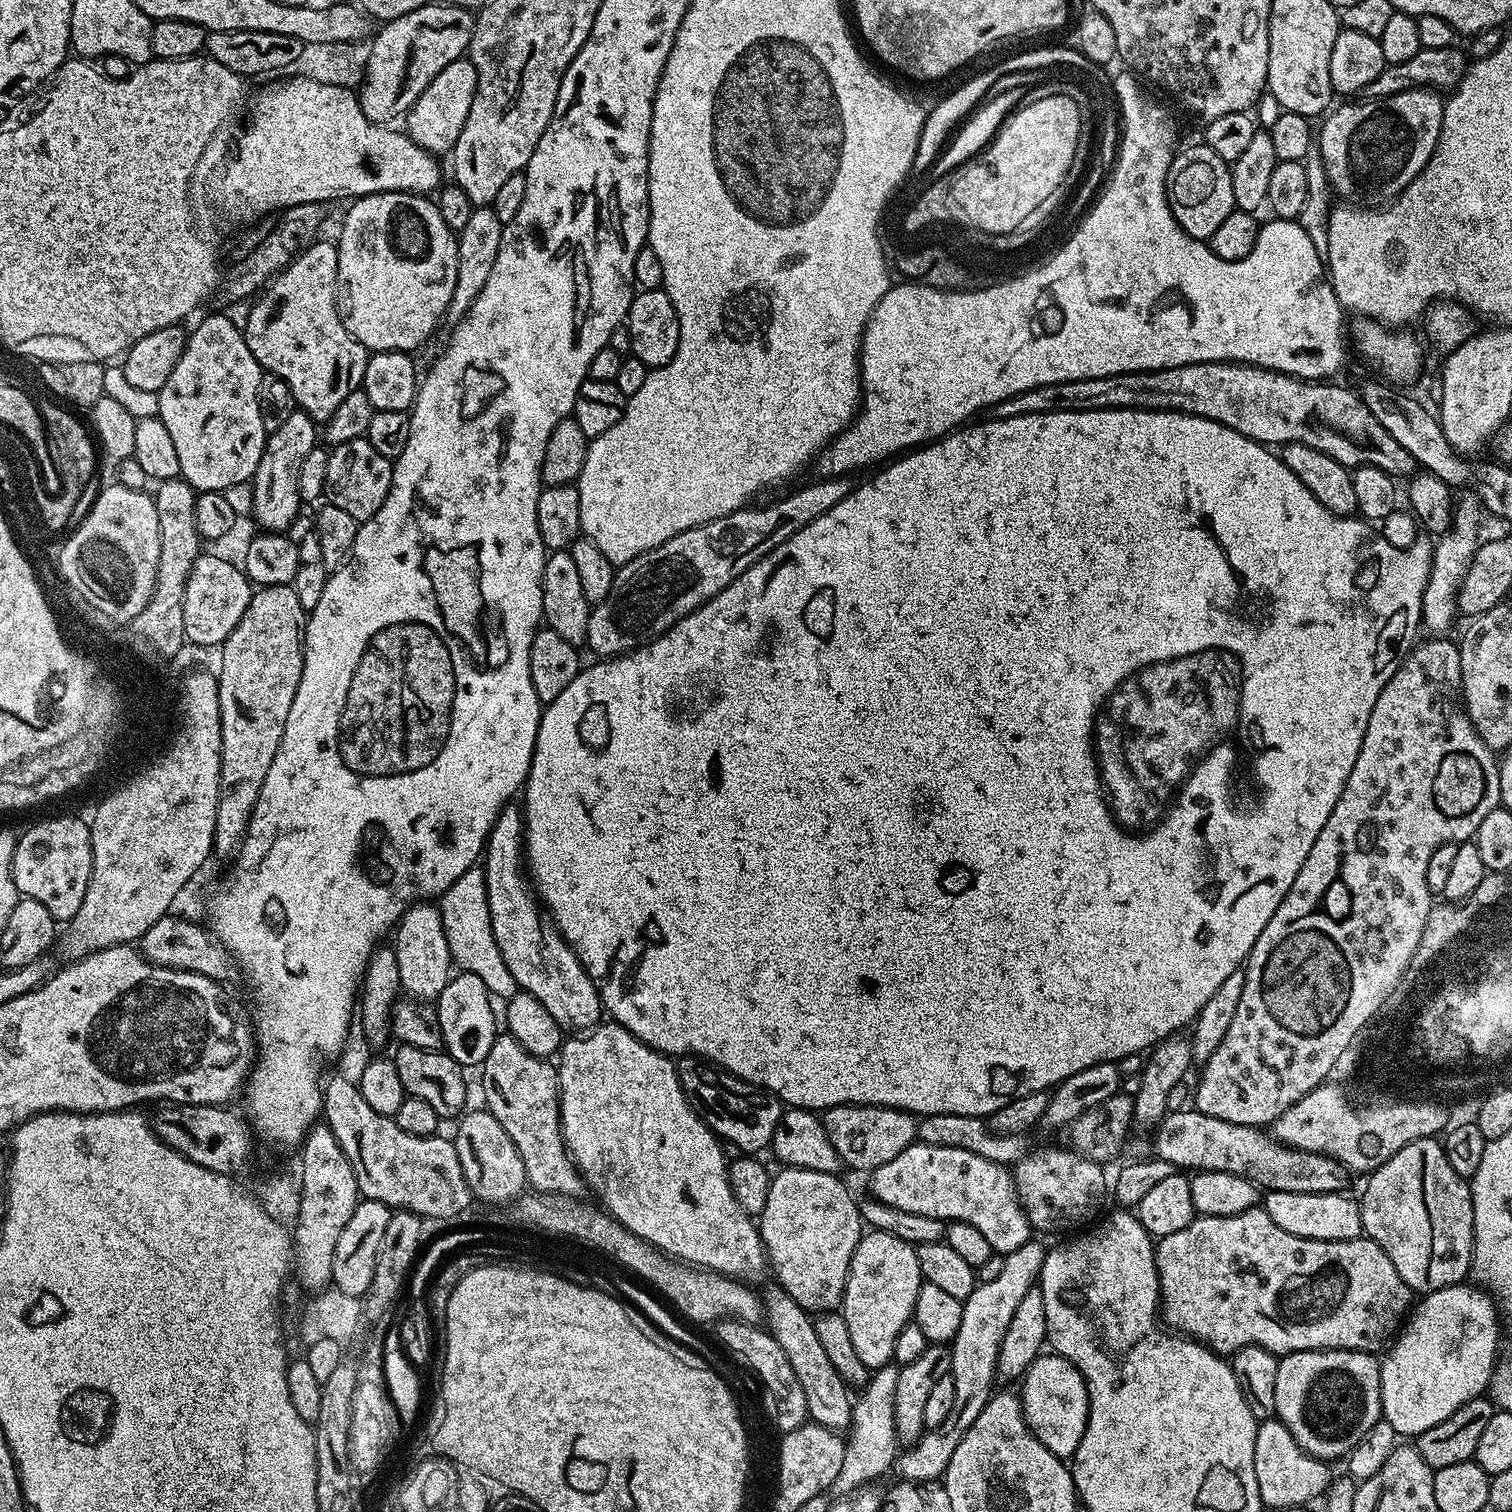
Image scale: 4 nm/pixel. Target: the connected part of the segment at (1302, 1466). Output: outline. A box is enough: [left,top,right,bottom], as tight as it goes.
[1254,1419,1330,1509]

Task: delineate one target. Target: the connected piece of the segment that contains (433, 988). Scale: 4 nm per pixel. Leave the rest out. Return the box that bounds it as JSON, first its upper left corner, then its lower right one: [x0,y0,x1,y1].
[394,902,454,1001]

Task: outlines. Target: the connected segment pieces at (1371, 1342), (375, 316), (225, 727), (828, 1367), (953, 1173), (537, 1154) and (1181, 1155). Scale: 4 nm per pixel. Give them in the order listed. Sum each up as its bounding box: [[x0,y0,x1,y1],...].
[[1154,1206,1414,1358],[336,192,458,354],[214,584,306,857],[763,1283,854,1433],[870,1142,1030,1254],[484,1035,585,1197],[1154,1110,1350,1192]]

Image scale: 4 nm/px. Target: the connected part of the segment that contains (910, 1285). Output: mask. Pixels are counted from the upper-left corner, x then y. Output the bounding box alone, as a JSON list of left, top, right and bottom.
[842,1230,922,1370]

